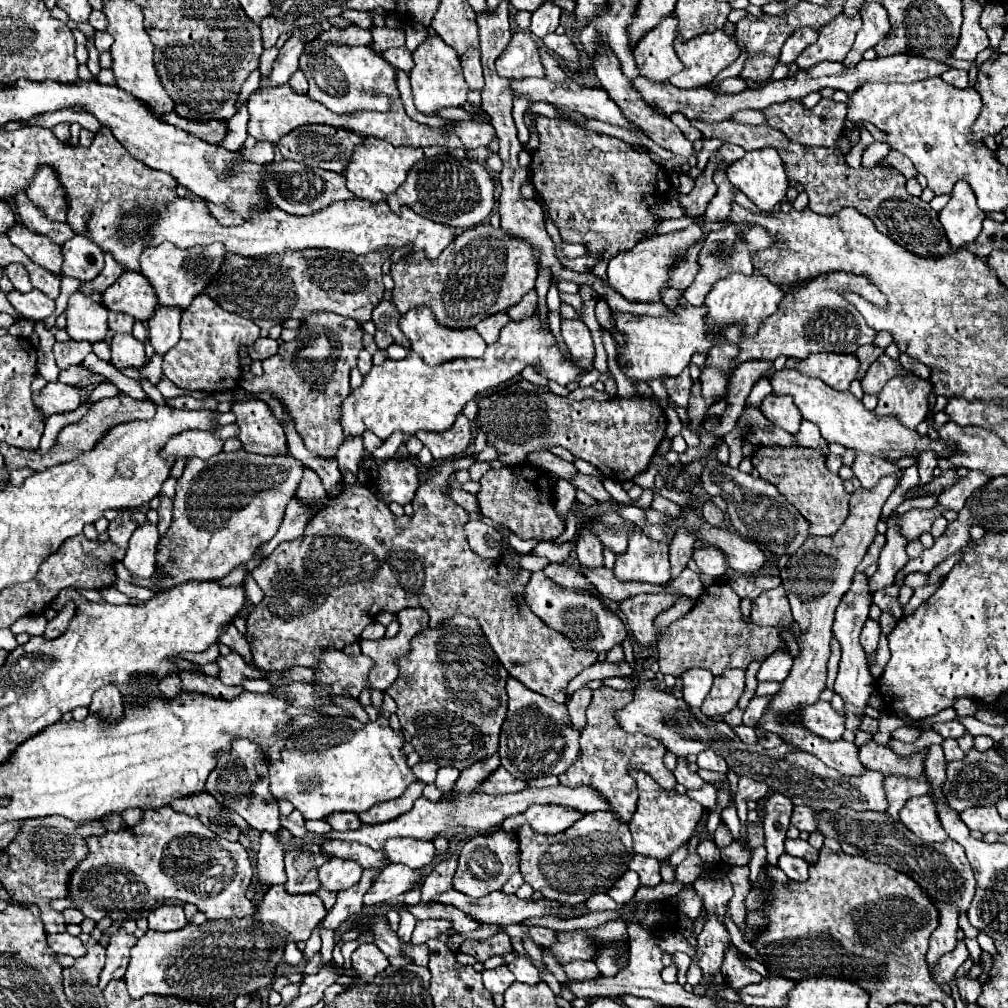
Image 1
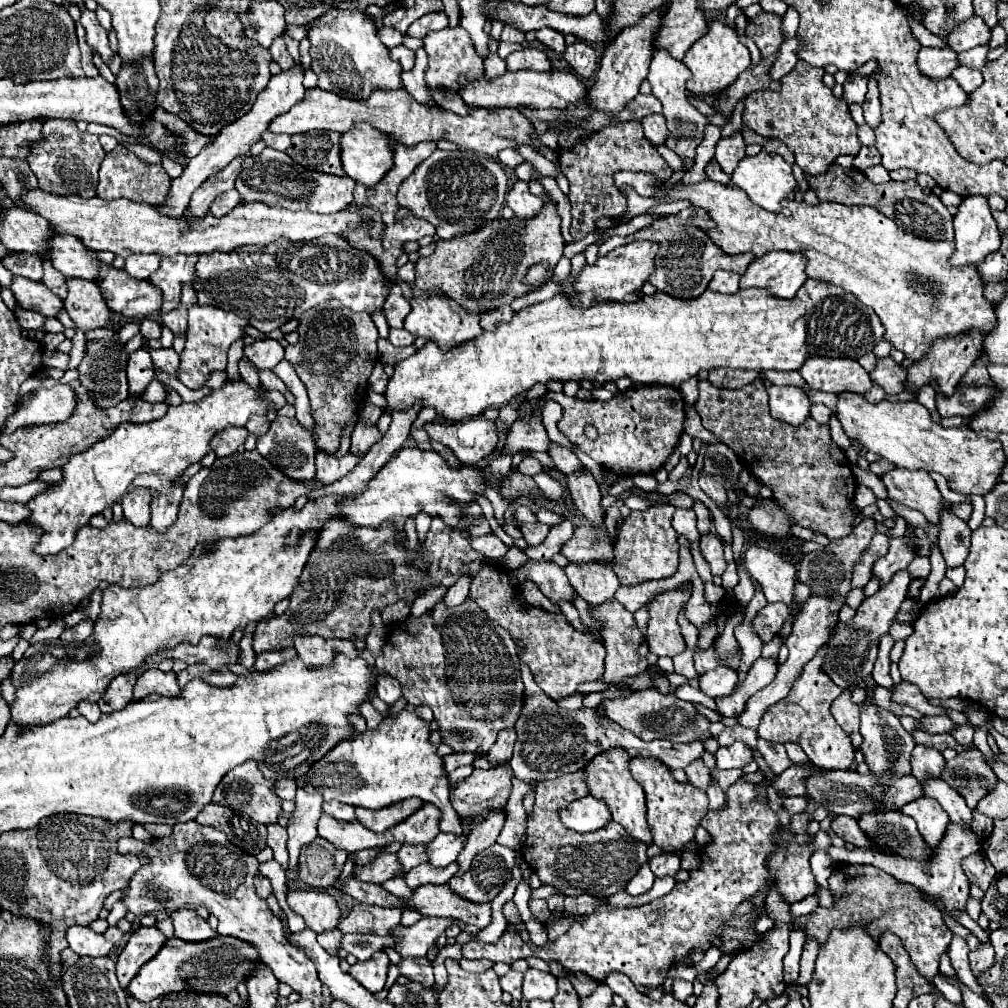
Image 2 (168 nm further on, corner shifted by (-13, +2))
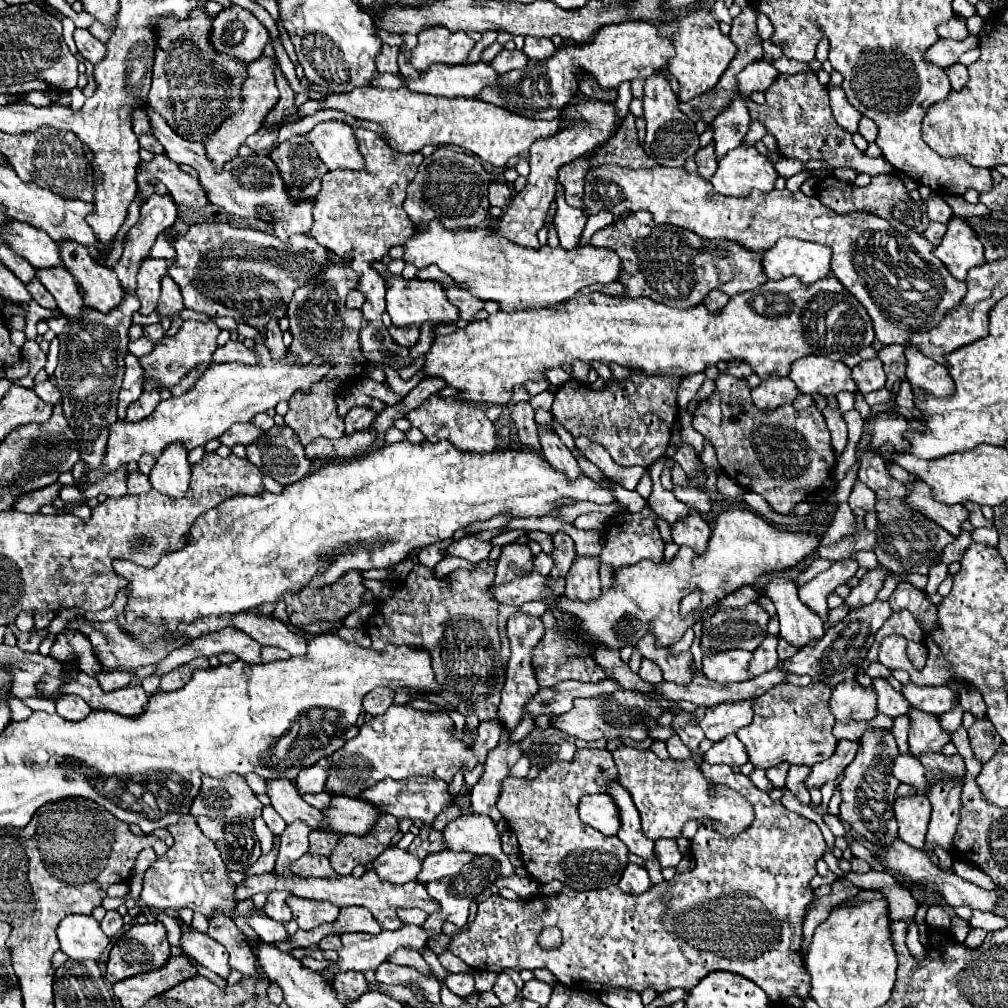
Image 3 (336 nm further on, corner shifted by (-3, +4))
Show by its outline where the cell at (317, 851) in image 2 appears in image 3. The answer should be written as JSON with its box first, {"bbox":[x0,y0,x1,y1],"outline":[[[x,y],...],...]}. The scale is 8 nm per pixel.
{"bbox":[310,831,340,855],"outline":[[[312,831],[310,833],[310,851],[318,855],[332,855],[340,835],[324,833],[324,831]]]}

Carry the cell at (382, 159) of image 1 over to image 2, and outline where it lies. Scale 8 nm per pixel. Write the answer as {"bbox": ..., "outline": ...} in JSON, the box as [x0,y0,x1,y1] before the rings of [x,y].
{"bbox":[342,123,396,187],"outline":[[[368,123],[342,133],[342,167],[348,177],[374,187],[394,167],[396,141]]]}

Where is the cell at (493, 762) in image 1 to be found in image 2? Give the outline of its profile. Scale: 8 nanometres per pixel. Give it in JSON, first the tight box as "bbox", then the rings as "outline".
{"bbox":[486,727,514,765],"outline":[[[514,727],[504,729],[502,733],[498,733],[496,743],[492,745],[492,749],[486,753],[486,759],[490,761],[490,765],[504,765],[510,761],[512,757],[512,747],[514,747]]]}

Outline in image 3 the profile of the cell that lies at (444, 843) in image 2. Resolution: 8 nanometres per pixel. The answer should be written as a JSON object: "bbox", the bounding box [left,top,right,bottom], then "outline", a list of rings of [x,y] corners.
{"bbox":[444,813,515,876],"outline":[[[464,813],[448,823],[444,831],[446,847],[452,851],[472,851],[474,855],[490,855],[500,861],[501,876],[514,874],[515,868],[509,861],[509,856],[500,849],[500,833],[492,817]]]}

